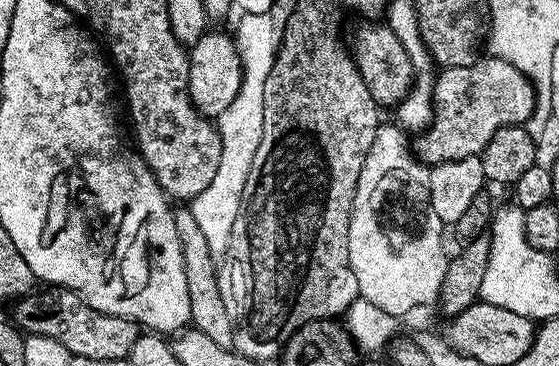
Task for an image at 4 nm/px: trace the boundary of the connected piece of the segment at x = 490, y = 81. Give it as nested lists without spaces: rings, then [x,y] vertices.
[[[480,57],[473,65],[457,65],[444,67],[435,76],[433,88],[435,97],[435,118],[431,120],[426,131],[420,131],[414,136],[413,151],[424,164],[434,165],[445,161],[461,161],[465,157],[482,156],[489,137],[497,133],[497,129],[512,125],[526,124],[535,112],[535,87],[509,61],[494,57]]]

